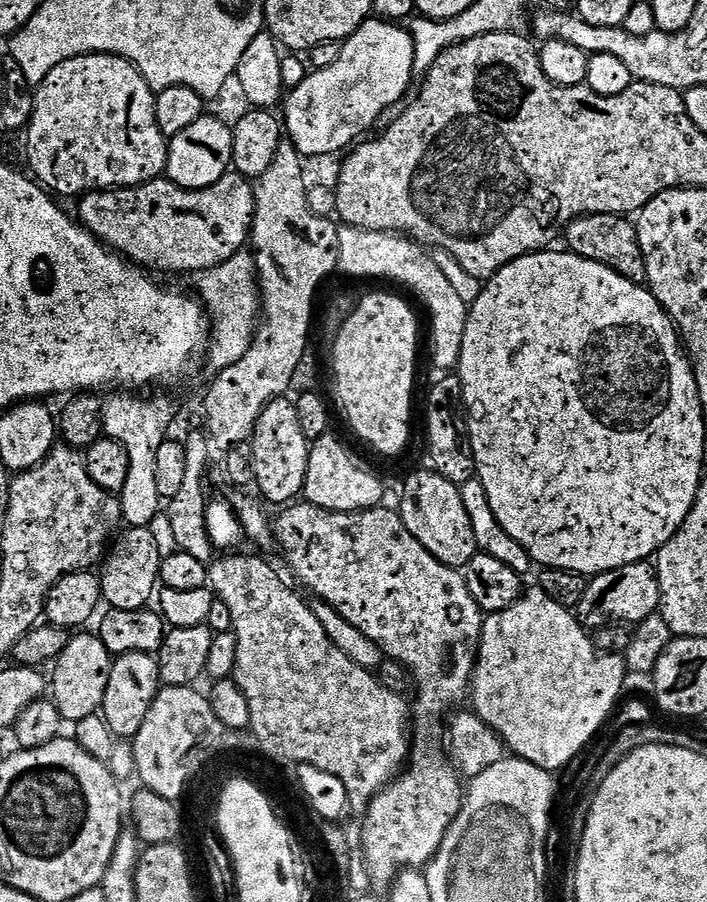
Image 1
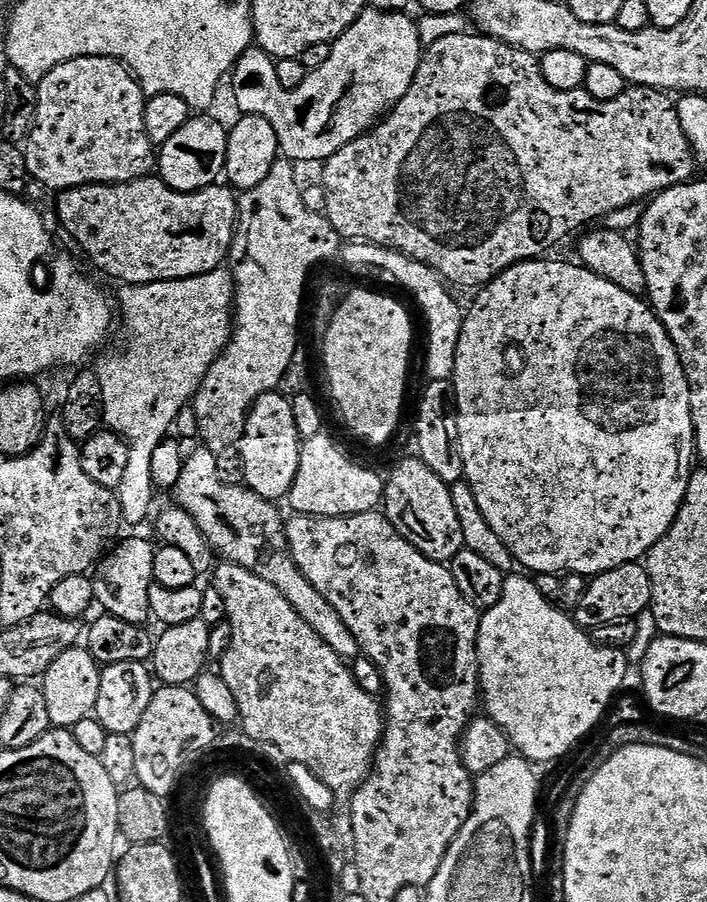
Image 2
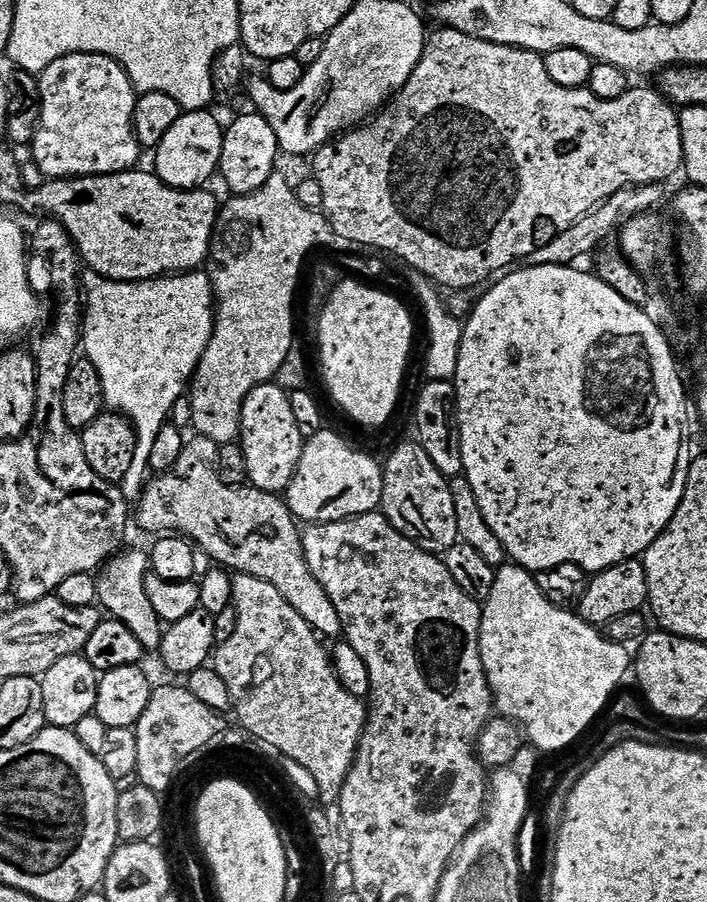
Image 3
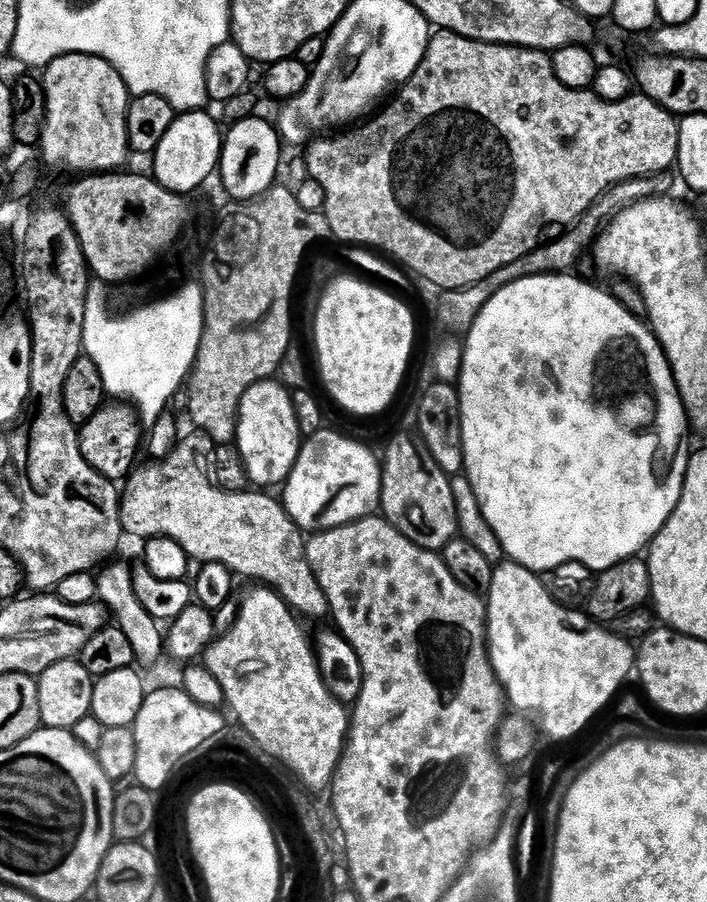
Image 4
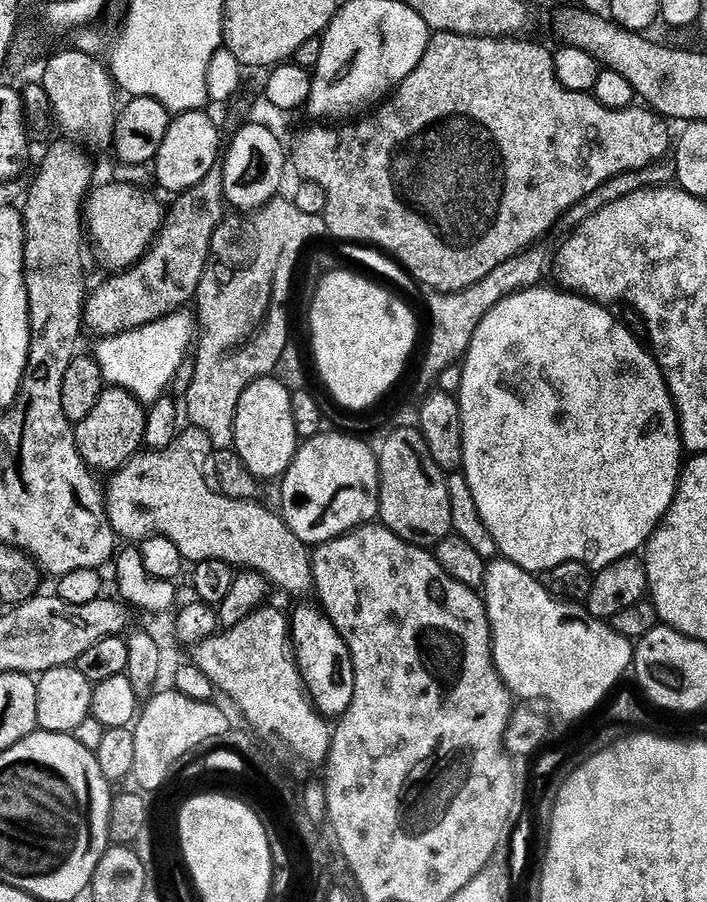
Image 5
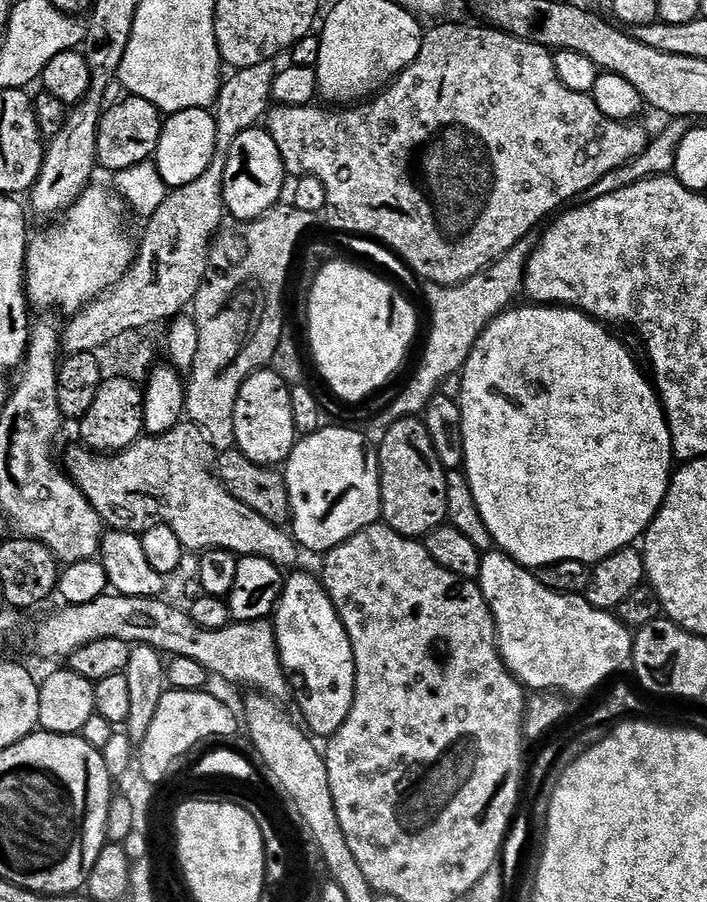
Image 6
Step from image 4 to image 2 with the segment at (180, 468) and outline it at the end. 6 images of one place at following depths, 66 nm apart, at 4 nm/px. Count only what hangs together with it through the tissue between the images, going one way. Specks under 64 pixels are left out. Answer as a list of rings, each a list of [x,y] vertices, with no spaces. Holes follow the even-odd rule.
[[[203,446],[197,448],[197,452],[193,456],[191,453],[184,461],[182,478],[178,478],[174,489],[175,503],[193,516],[217,557],[223,558],[227,563],[253,569],[262,578],[266,578],[266,582],[278,586],[278,590],[290,602],[290,606],[294,606],[294,610],[298,610],[298,614],[302,614],[302,618],[314,630],[314,634],[318,634],[318,638],[322,638],[322,642],[326,646],[330,646],[330,650],[343,656],[345,661],[355,661],[361,655],[358,638],[354,638],[350,626],[346,626],[346,622],[342,622],[338,610],[334,610],[334,606],[330,606],[328,599],[317,590],[316,586],[310,582],[310,578],[306,578],[296,565],[292,557],[292,549],[288,546],[285,517],[280,517],[280,512],[276,509],[279,507],[273,501],[254,494],[247,486],[222,482],[222,478],[218,474],[217,453]]]

